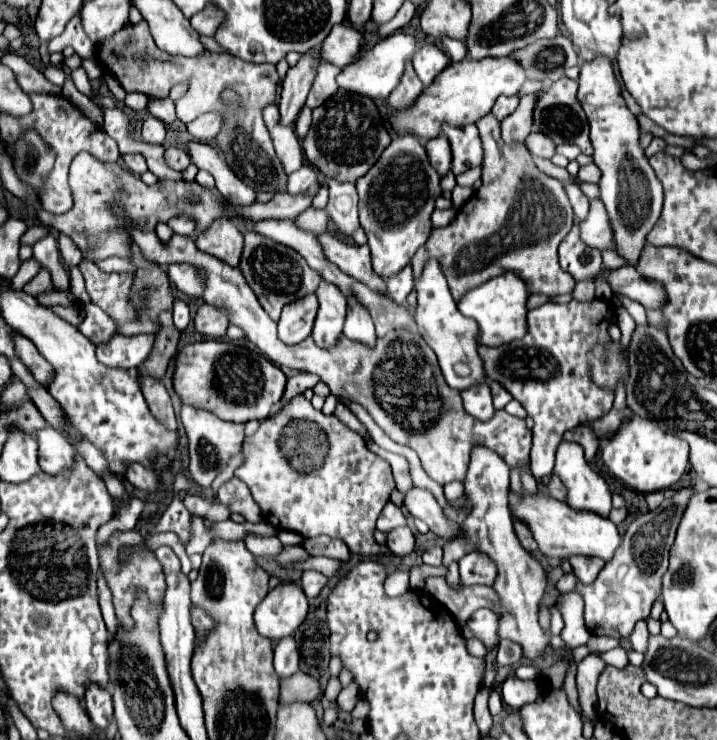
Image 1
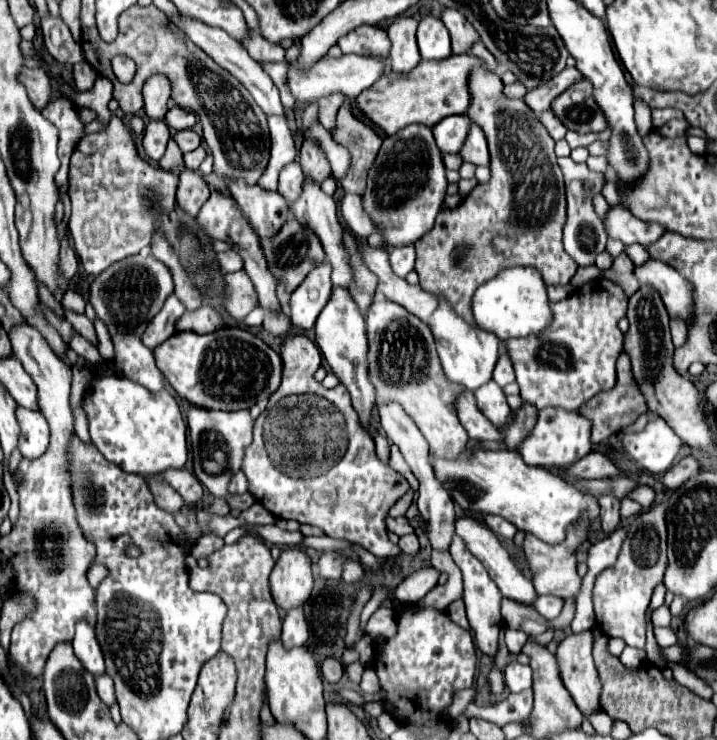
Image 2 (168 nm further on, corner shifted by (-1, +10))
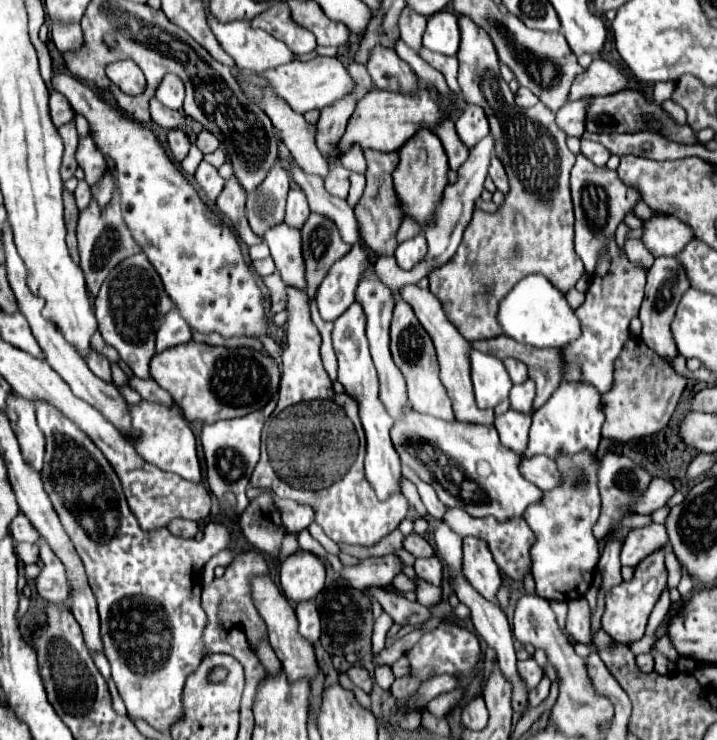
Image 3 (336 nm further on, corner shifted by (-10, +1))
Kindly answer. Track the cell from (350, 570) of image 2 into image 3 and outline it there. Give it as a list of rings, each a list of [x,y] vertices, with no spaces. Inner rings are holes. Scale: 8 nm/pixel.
[[[366,587],[366,589],[362,589],[362,593],[372,595],[384,607],[384,611],[394,619],[394,623],[412,625],[412,623],[422,623],[430,617],[428,607],[424,607],[420,603],[412,603],[400,595],[394,595],[390,591],[386,591],[384,587]]]

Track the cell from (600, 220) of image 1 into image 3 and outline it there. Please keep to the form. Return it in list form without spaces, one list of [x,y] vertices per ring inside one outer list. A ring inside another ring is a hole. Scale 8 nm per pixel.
[[[656,215],[656,217],[648,219],[648,221],[644,221],[642,229],[644,229],[644,233],[642,233],[640,241],[646,245],[646,249],[648,249],[654,257],[674,257],[674,255],[678,255],[678,253],[682,251],[682,247],[694,237],[692,231],[690,231],[690,227],[686,227],[682,221],[678,221],[678,219],[674,219],[674,217],[658,217],[658,215]]]

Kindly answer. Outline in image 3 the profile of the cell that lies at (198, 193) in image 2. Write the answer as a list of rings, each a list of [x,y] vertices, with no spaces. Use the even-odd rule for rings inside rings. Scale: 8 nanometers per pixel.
[[[202,161],[202,163],[200,163],[200,167],[196,169],[194,179],[196,179],[198,187],[204,191],[206,199],[208,199],[208,201],[212,201],[212,203],[218,199],[218,195],[220,195],[220,193],[222,193],[222,189],[224,189],[224,179],[218,175],[216,167],[208,165],[206,161]]]

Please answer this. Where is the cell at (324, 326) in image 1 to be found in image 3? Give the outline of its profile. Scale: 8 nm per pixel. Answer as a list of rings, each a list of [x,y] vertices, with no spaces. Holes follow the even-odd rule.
[[[354,301],[348,307],[348,311],[334,321],[332,343],[334,343],[336,357],[338,357],[338,381],[344,385],[346,393],[360,407],[360,421],[362,421],[366,441],[368,441],[368,447],[366,447],[366,479],[372,483],[378,499],[384,501],[392,493],[400,491],[400,485],[398,485],[400,459],[398,459],[398,453],[394,451],[392,441],[390,441],[390,427],[394,425],[394,421],[390,419],[382,401],[378,399],[378,377],[374,371],[374,363],[370,359],[364,325],[366,325],[366,315],[364,315],[362,307]]]

